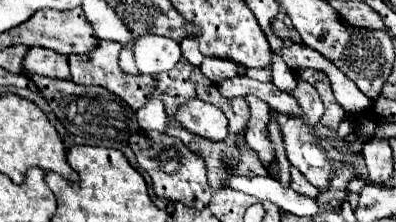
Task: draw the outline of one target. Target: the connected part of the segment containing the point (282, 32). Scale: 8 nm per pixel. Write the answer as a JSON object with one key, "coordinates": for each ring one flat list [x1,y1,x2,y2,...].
{"coordinates":[[278,18,272,20,272,26,270,26,270,28,272,28,272,32,274,32,278,38,292,38,294,42,302,42,300,36,298,36,298,32,296,32,296,30,290,30,290,28,288,28,282,20,278,20]]}

